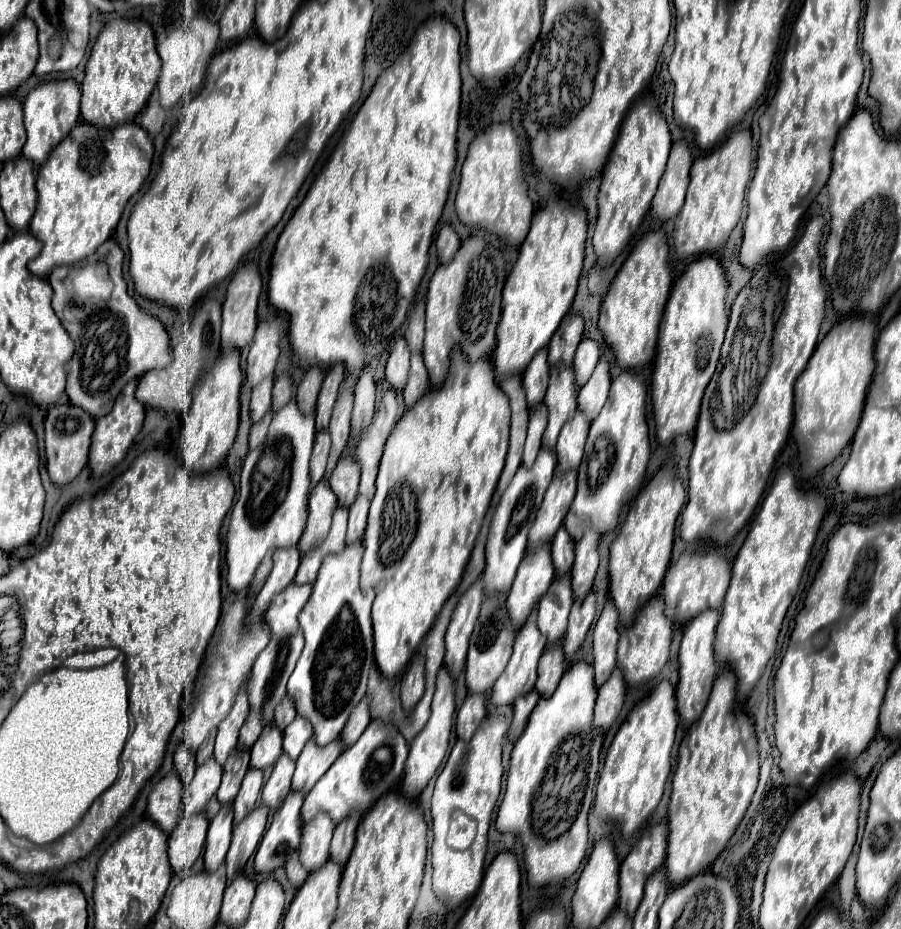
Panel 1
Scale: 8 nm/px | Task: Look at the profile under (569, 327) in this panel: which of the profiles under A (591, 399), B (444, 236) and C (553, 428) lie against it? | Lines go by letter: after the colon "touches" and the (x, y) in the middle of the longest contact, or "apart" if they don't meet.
A: apart
B: apart
C: touches (562, 364)

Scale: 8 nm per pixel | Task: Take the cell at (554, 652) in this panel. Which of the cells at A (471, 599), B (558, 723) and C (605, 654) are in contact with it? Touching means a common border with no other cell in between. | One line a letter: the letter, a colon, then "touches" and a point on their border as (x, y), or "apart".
A: apart
B: touches (557, 686)
C: apart

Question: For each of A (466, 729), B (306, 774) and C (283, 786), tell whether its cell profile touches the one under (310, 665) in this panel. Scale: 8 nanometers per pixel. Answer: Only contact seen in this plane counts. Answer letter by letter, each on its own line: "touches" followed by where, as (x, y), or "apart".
A: apart
B: touches (324, 745)
C: apart

